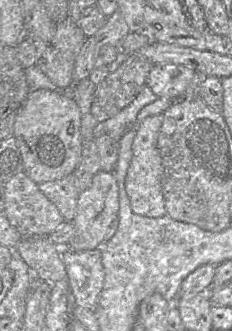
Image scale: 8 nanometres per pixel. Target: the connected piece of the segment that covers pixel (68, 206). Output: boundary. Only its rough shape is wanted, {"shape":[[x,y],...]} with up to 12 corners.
{"shape":[[73,173],[38,185],[65,221],[73,221],[81,193]]}

